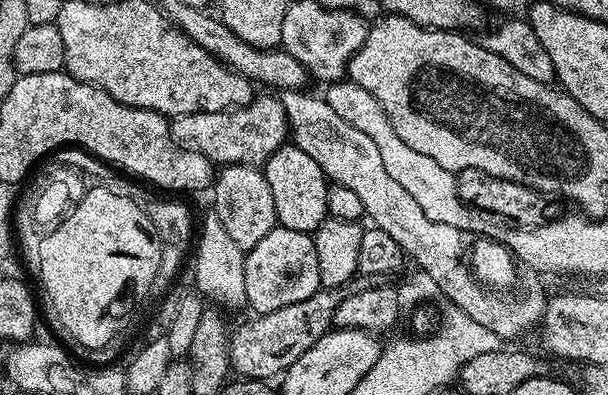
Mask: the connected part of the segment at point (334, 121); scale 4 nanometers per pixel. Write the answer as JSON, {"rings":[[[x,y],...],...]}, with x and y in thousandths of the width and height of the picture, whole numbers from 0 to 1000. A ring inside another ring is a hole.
{"rings":[[[467,230],[462,241],[465,273],[472,289],[475,342],[485,370],[502,377],[502,387],[508,387],[508,397],[515,397],[515,408],[521,408],[521,418],[528,418],[531,441],[546,466],[559,463],[567,468],[567,478],[581,478],[581,489],[587,489],[587,501],[594,506],[597,522],[599,547],[605,557],[610,552],[609,562],[615,572],[640,590],[640,600],[646,600],[646,610],[653,613],[655,625],[671,653],[679,651],[701,694],[697,699],[704,714],[720,739],[724,734],[737,765],[752,772],[778,813],[801,828],[811,843],[817,843],[821,858],[829,863],[847,858],[870,841],[878,825],[882,830],[891,815],[903,747],[901,739],[896,742],[888,689],[865,678],[860,691],[863,727],[854,737],[813,734],[789,716],[778,694],[770,651],[778,608],[776,592],[750,575],[706,559],[706,549],[699,549],[699,539],[692,539],[692,519],[686,519],[686,509],[679,509],[679,496],[661,468],[653,468],[653,458],[646,458],[646,448],[640,448],[632,413],[627,410],[627,385],[620,377],[620,367],[613,367],[612,352],[600,347],[600,337],[594,337],[594,327],[581,327],[581,316],[574,316],[574,306],[554,296],[554,286],[548,286],[548,276],[541,276],[538,258],[523,238],[505,238],[498,230]]]}

